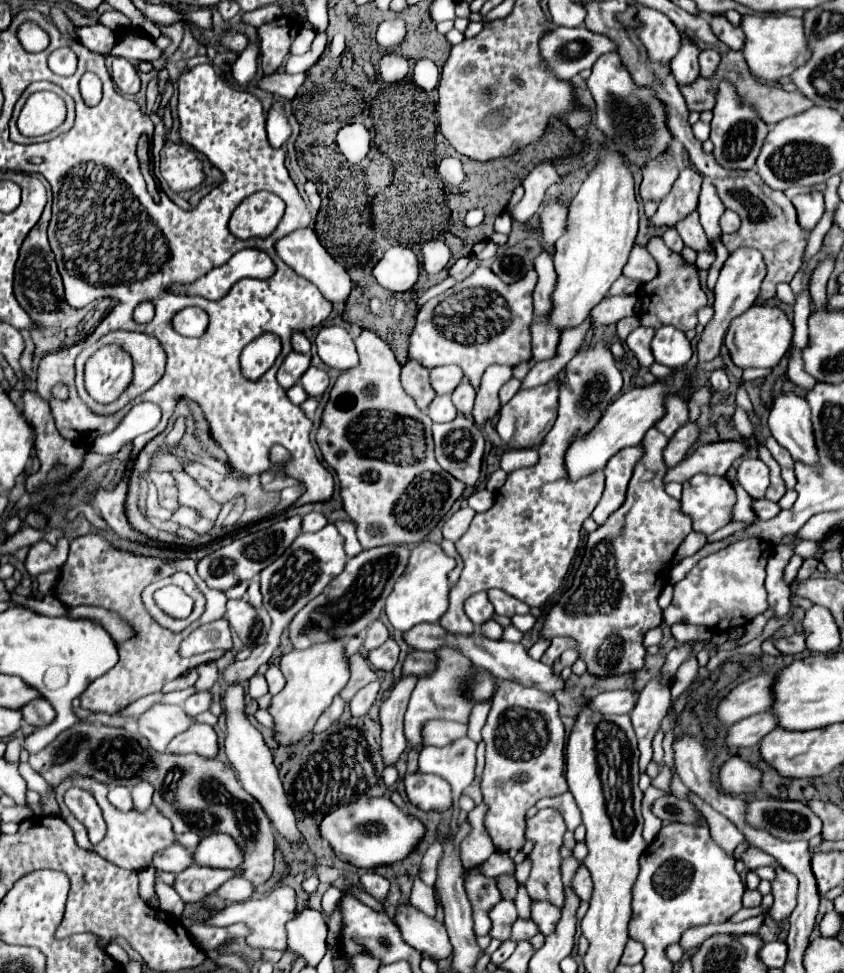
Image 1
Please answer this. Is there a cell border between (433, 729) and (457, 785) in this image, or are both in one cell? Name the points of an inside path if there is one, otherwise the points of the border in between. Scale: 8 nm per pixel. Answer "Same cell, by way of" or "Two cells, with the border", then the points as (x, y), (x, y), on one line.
Two cells, with the border (422, 746), (428, 747), (429, 745), (435, 745), (435, 747), (442, 747), (451, 744), (454, 740), (460, 739), (462, 736), (466, 735)

